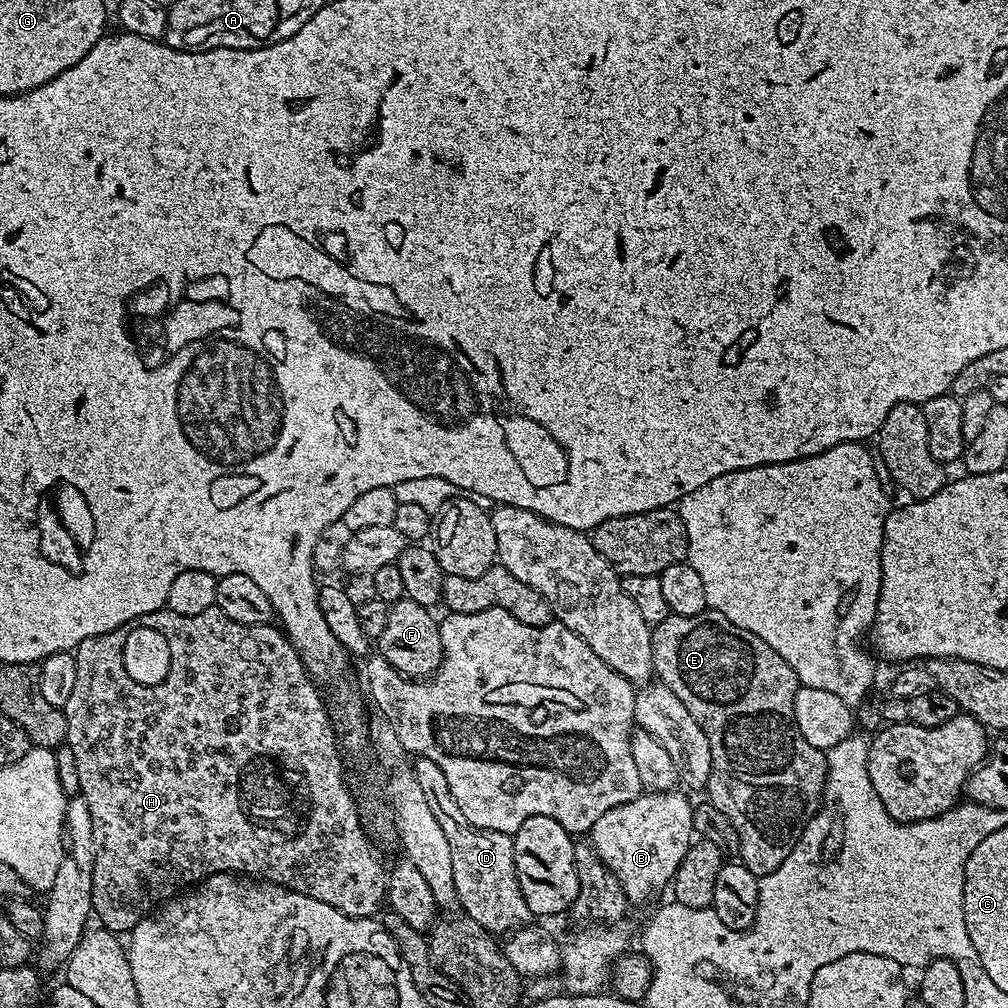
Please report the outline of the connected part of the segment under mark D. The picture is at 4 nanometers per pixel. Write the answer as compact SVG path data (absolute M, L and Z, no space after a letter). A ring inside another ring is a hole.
M417 759L414 771L418 786L422 786L422 794L426 794L430 811L434 813L434 818L438 818L438 826L442 826L446 834L446 842L450 842L450 862L454 862L454 890L463 915L474 918L478 926L493 934L508 934L525 927L529 923L530 913L514 866L513 837L494 830L475 828L466 822L462 810L458 810L458 802L454 802L450 794L450 786L446 786L446 774L442 774L434 762Z

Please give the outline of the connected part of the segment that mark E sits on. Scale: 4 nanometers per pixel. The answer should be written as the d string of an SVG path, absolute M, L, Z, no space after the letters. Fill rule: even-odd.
M711 610L693 616L670 614L662 623L655 625L652 628L652 666L659 683L667 684L670 690L674 690L674 694L678 694L682 706L686 706L686 710L690 710L694 722L698 722L698 726L702 726L702 730L706 734L706 742L710 742L712 773L708 776L706 785L707 799L718 810L722 810L722 814L726 814L726 818L730 818L734 830L738 830L739 863L744 864L746 870L750 870L758 878L778 870L778 866L782 866L782 862L786 862L790 850L794 850L802 830L808 825L808 819L816 815L824 795L824 779L828 777L828 762L825 753L821 749L810 746L810 742L806 742L806 738L802 738L802 734L792 723L792 703L798 687L794 670L777 652L770 650L770 646L766 646L766 642L762 642L762 638L750 634L750 630L742 630L738 626L734 626L734 622L730 622L730 618L722 618L722 614Z

